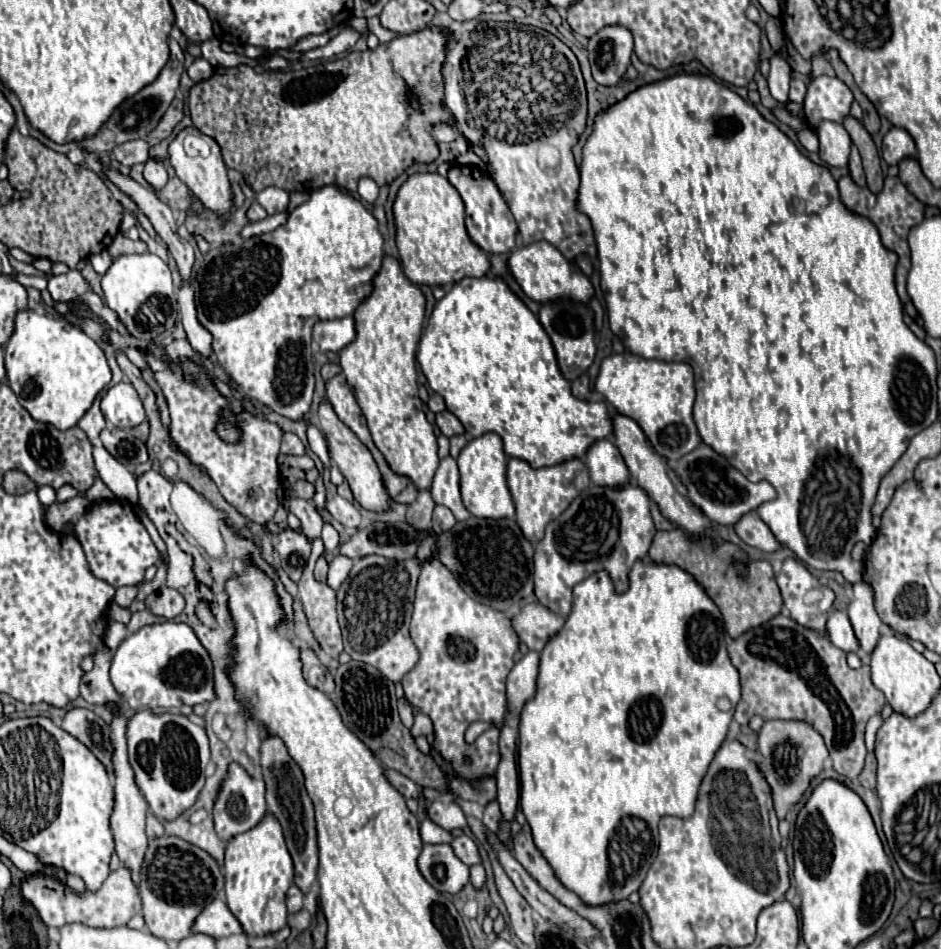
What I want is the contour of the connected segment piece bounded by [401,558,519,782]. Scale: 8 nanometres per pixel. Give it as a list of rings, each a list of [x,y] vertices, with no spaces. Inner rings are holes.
[[[435,558],[423,562],[423,570],[417,584],[417,594],[413,602],[413,618],[411,618],[411,638],[415,646],[419,648],[419,664],[401,680],[405,698],[417,706],[423,714],[427,714],[435,728],[435,740],[433,750],[437,750],[455,772],[469,782],[479,782],[483,778],[489,778],[495,774],[499,764],[499,728],[505,718],[505,678],[509,670],[513,668],[513,654],[519,648],[519,638],[511,628],[511,620],[489,606],[483,606],[475,600],[471,600],[457,584],[453,574]],[[471,722],[491,722],[493,728],[485,730],[473,744],[465,744],[463,736]],[[469,756],[471,764],[465,764],[463,758]]]

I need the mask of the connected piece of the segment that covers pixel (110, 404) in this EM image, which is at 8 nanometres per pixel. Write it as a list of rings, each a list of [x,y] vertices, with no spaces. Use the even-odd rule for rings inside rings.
[[[131,382],[111,386],[101,398],[101,412],[113,426],[123,430],[131,430],[145,420],[143,404]]]

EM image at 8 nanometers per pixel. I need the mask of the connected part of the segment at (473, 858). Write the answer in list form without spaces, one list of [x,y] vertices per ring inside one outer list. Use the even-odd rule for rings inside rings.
[[[465,834],[457,836],[457,838],[451,842],[451,846],[453,846],[457,858],[463,860],[467,866],[473,866],[473,864],[479,864],[479,862],[481,862],[479,848],[477,848],[477,844],[475,844],[469,836],[465,836]]]

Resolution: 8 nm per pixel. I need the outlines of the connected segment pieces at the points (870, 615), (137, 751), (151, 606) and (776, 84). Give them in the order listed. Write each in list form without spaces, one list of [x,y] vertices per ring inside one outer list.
[[[857,582],[853,586],[853,594],[855,598],[847,608],[847,616],[859,640],[859,648],[871,654],[871,650],[877,646],[877,640],[881,636],[883,622],[877,616],[877,610],[873,606],[873,590],[865,582]]]
[[[143,708],[127,720],[127,744],[137,786],[157,818],[173,820],[193,806],[205,784],[205,766],[211,758],[205,728],[193,724],[183,714],[157,714]]]
[[[163,584],[159,590],[155,590],[153,594],[149,594],[145,598],[145,606],[147,606],[147,610],[151,610],[157,616],[175,618],[175,616],[179,616],[183,612],[185,600],[177,590]]]
[[[773,56],[769,64],[771,64],[771,72],[769,72],[767,82],[771,88],[771,96],[779,100],[781,104],[785,104],[789,102],[787,92],[789,92],[789,80],[791,80],[791,66],[785,56]]]

